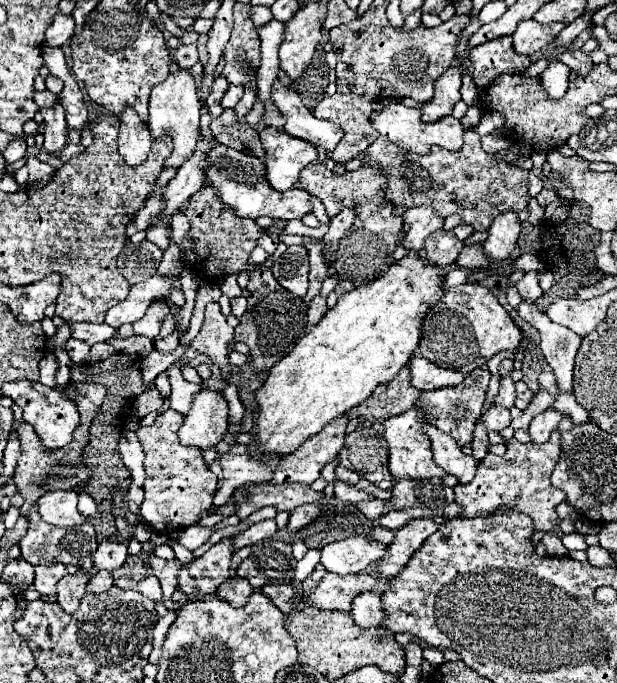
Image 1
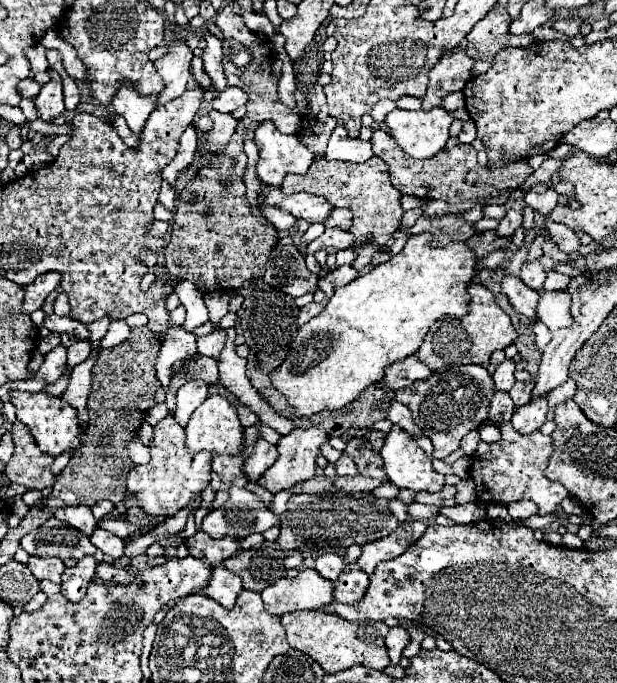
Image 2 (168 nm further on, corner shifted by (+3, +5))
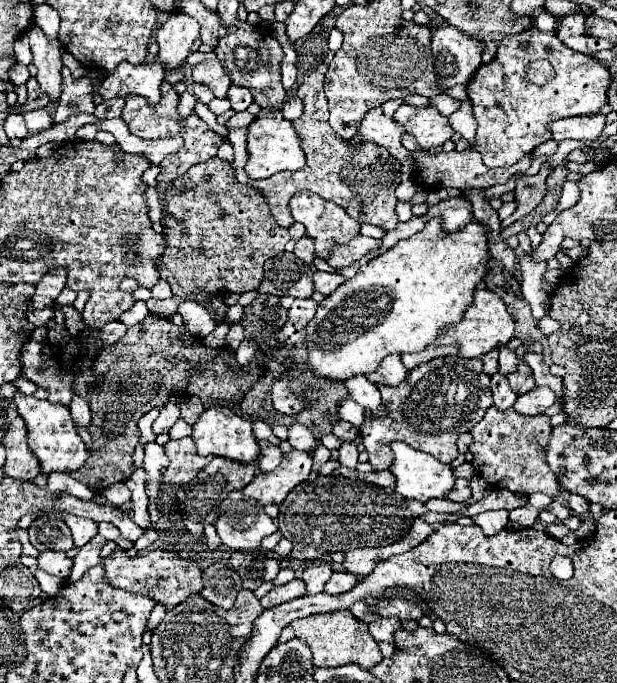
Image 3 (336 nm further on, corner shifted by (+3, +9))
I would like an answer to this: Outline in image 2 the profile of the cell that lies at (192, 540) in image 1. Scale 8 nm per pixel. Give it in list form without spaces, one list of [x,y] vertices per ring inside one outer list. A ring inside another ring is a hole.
[[[231,487],[229,507],[211,511],[201,521],[201,531],[211,535],[213,539],[221,539],[221,535],[233,535],[243,539],[251,533],[263,533],[275,523],[279,523],[277,517],[255,493],[241,487]]]

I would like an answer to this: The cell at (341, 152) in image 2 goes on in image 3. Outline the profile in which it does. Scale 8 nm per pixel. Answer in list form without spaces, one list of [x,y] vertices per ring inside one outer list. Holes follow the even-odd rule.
[[[373,107],[365,115],[365,119],[361,121],[359,135],[351,143],[357,145],[361,141],[371,141],[371,143],[383,145],[383,147],[387,147],[391,151],[393,157],[405,161],[407,167],[409,167],[409,161],[411,161],[411,171],[413,171],[411,153],[401,145],[403,135],[405,135],[405,129],[393,117],[387,117],[381,107]]]

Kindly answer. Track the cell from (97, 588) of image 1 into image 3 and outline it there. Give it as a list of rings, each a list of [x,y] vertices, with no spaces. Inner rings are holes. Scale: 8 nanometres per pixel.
[[[117,549],[107,559],[103,559],[103,567],[109,585],[143,597],[151,597],[155,603],[161,603],[167,611],[173,609],[177,603],[185,603],[191,595],[199,593],[203,587],[199,565],[193,559],[169,553],[165,549],[155,549],[135,557],[129,557],[129,553],[123,549]]]

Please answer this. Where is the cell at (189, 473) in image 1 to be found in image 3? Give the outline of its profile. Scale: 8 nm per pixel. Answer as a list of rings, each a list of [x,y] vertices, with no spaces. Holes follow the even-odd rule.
[[[185,437],[181,441],[169,441],[165,445],[165,453],[169,457],[169,467],[163,475],[163,485],[173,487],[181,487],[193,481],[195,475],[213,459],[213,457],[201,457],[191,437]]]

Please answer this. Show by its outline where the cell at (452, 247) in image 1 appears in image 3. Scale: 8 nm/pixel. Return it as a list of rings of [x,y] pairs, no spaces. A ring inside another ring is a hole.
[[[449,197],[429,209],[429,217],[441,217],[443,229],[447,233],[455,233],[473,219],[471,203],[463,197]]]

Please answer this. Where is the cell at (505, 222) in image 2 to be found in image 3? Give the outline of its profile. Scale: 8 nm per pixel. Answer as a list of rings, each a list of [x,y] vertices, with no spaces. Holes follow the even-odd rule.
[[[543,165],[537,175],[521,175],[521,177],[517,177],[515,199],[517,199],[519,207],[517,207],[517,211],[509,219],[501,222],[501,227],[507,227],[511,223],[515,223],[517,219],[525,217],[527,213],[531,213],[543,201],[543,197],[547,195],[545,179],[549,177],[549,173],[551,173],[551,169],[547,165]]]

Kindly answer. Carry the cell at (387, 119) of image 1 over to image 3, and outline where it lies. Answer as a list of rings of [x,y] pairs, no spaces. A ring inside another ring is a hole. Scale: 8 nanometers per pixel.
[[[401,105],[393,117],[397,117],[397,123],[401,123],[405,131],[411,133],[425,151],[441,147],[455,133],[449,125],[449,119],[443,117],[435,107],[419,109],[411,105]]]

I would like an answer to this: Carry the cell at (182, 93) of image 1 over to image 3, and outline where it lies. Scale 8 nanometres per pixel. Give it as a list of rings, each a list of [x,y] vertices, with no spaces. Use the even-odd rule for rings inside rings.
[[[171,13],[157,29],[155,41],[159,45],[159,61],[167,67],[179,67],[187,61],[193,41],[199,37],[199,23],[185,13]]]

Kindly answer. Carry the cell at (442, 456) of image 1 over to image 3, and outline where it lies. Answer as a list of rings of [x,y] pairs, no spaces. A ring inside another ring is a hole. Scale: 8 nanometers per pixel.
[[[355,375],[343,381],[343,385],[347,387],[349,395],[367,411],[375,413],[375,415],[383,415],[385,407],[381,403],[381,393],[377,391],[377,387],[363,375]]]

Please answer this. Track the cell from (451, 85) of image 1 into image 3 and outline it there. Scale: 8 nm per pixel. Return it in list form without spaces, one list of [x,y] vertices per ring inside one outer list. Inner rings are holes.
[[[439,23],[431,35],[435,73],[443,87],[467,83],[481,65],[481,41],[449,23]]]

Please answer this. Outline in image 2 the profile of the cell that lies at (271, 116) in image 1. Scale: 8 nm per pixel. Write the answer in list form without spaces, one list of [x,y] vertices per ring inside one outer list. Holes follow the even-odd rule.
[[[229,1],[215,17],[215,25],[223,31],[223,47],[225,47],[225,59],[223,59],[223,67],[225,67],[225,77],[229,85],[237,85],[243,91],[247,91],[249,101],[247,101],[247,117],[251,121],[273,121],[275,127],[285,133],[285,135],[295,135],[299,125],[301,125],[301,117],[299,113],[295,113],[293,109],[285,107],[279,97],[277,97],[277,79],[273,79],[271,75],[271,61],[273,61],[273,53],[271,53],[271,45],[267,41],[263,41],[261,37],[257,37],[255,33],[251,33],[241,15],[237,15],[233,11],[235,3]]]

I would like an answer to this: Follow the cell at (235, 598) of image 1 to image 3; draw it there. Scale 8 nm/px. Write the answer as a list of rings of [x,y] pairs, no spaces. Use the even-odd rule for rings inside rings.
[[[215,563],[203,571],[201,597],[221,609],[231,609],[241,589],[241,577],[231,567]]]

